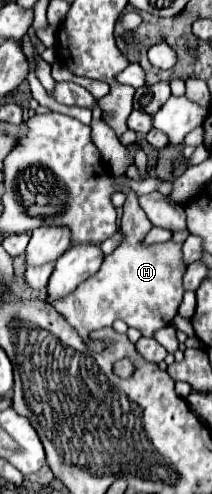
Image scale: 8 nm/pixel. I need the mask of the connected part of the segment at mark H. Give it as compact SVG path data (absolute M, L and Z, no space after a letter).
M112 173L112 177L116 179L114 183L118 187L122 183L124 189L120 189L120 191L126 195L124 215L122 215L122 225L120 225L120 231L124 233L124 241L110 255L106 255L106 261L102 263L102 269L94 277L90 277L82 285L78 285L76 291L72 291L70 295L66 295L58 301L48 299L48 297L44 297L42 301L52 305L58 313L62 313L70 321L70 325L74 325L74 329L78 329L78 333L82 333L82 337L86 337L90 331L112 325L116 319L122 319L122 321L128 323L128 327L136 327L142 335L152 337L152 333L156 329L166 327L166 325L172 323L174 315L178 313L178 305L182 301L182 295L184 295L184 287L182 287L182 273L184 273L182 245L166 241L166 243L156 243L156 245L144 247L142 239L150 231L150 221L148 221L146 213L142 211L142 207L138 205L138 195L132 189L128 189L128 185L126 185L128 177L126 175L116 175L116 173Z

